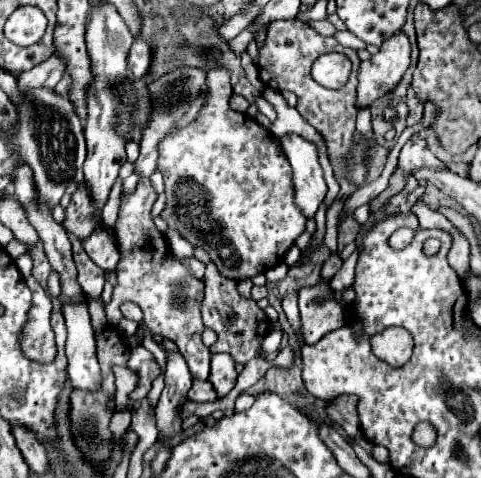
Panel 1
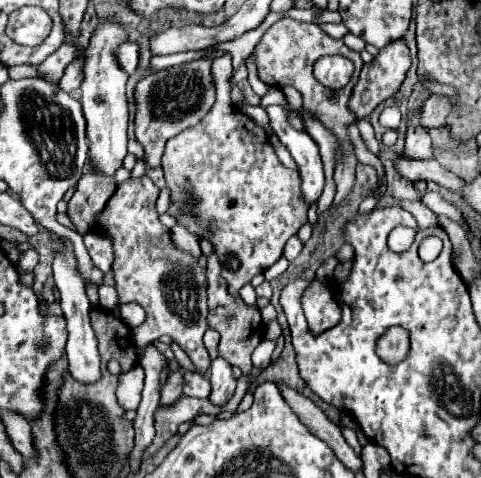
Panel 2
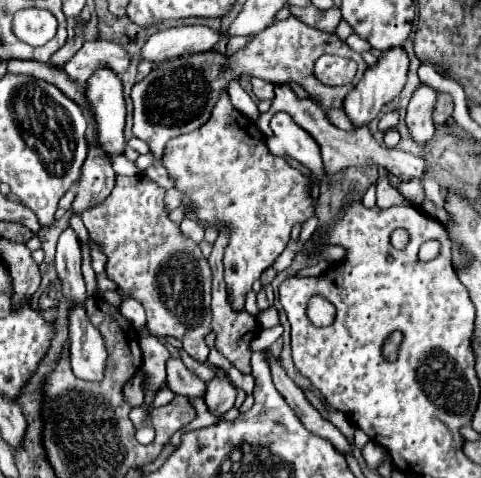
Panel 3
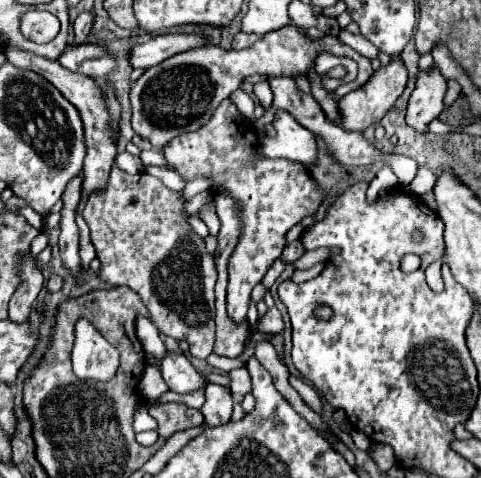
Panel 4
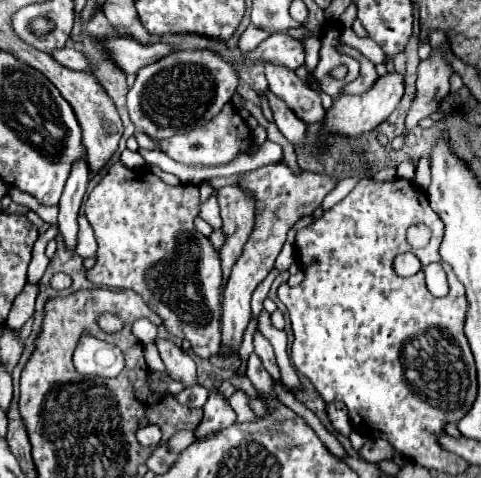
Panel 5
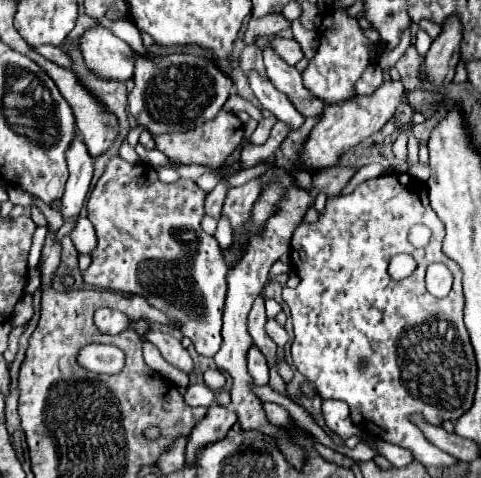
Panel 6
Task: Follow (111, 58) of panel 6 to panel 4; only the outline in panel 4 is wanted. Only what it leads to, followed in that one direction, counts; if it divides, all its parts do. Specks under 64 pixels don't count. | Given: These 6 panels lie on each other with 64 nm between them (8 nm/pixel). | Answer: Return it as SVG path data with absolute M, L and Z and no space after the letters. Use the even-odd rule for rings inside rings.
M180 32L158 34L132 48L130 64L134 68L150 68L174 54L188 52L188 50L202 48L202 46L208 46L208 38L198 32L194 32L194 34L180 34Z

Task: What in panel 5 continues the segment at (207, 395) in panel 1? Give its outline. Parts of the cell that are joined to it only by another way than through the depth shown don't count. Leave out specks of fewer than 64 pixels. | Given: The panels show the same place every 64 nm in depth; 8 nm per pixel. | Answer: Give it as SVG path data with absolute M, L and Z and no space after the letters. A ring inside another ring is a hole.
M160 340L156 342L158 350L160 350L160 358L166 366L166 374L176 380L178 384L182 384L182 388L190 388L198 382L198 376L196 376L196 364L194 360L182 352L174 342L170 340Z

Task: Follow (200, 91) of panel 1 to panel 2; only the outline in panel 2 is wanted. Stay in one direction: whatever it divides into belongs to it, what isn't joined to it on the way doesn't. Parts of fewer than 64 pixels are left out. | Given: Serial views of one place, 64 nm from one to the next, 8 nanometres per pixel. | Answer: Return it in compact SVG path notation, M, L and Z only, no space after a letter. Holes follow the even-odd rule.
M192 60L168 70L158 70L136 86L136 140L144 146L146 168L160 166L164 144L170 136L196 126L214 104L214 84L210 76L210 60Z

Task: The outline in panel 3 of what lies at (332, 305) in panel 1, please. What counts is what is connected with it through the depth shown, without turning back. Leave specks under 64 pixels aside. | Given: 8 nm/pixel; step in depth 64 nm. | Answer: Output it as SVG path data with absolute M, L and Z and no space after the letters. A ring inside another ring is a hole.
M316 294L310 298L306 314L314 326L330 326L336 318L336 308L324 296Z

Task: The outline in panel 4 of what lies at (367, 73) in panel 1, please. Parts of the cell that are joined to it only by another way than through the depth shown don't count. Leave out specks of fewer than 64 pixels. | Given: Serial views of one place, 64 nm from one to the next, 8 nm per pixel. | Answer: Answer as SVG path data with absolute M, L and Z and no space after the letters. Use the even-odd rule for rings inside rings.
M390 56L390 62L386 66L380 66L378 70L374 70L372 80L368 80L368 84L364 84L364 88L358 88L356 92L346 94L338 102L338 108L342 114L342 128L360 132L360 130L366 130L368 126L380 122L380 118L394 106L398 96L404 92L406 80L408 80L408 72L406 72L402 56Z

